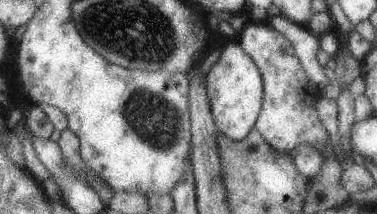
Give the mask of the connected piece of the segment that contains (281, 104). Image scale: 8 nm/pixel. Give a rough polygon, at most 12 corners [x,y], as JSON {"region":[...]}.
{"region":[[247,20],[238,44],[259,69],[254,124],[279,154],[330,141],[319,90],[291,44]]}

